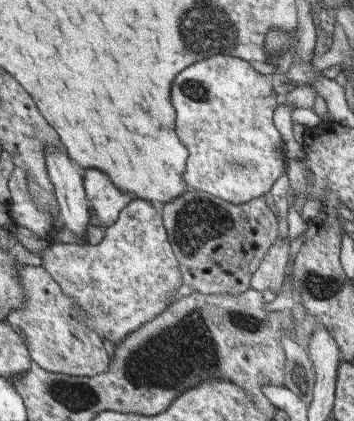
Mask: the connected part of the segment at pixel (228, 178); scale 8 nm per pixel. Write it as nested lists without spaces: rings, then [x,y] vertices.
[[[213,55],[181,70],[171,84],[171,104],[175,108],[175,134],[187,148],[189,158],[182,174],[188,189],[199,190],[231,204],[262,197],[271,184],[283,174],[283,156],[279,152],[281,138],[273,128],[275,92],[271,90],[272,74],[259,74],[247,62],[236,57]]]

